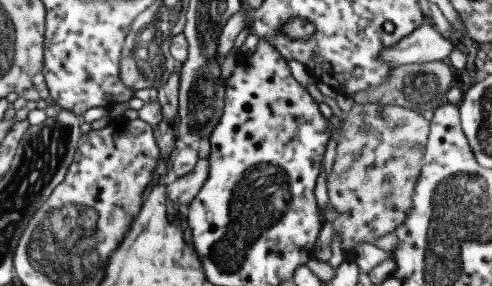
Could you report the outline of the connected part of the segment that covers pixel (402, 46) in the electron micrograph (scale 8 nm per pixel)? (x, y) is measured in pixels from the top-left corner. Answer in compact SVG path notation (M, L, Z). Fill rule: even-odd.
M423 16L423 24L413 30L409 36L401 38L395 46L381 50L379 57L385 63L398 66L400 64L421 64L443 60L455 50L457 44L453 40L445 39L437 27L431 24L428 16Z

